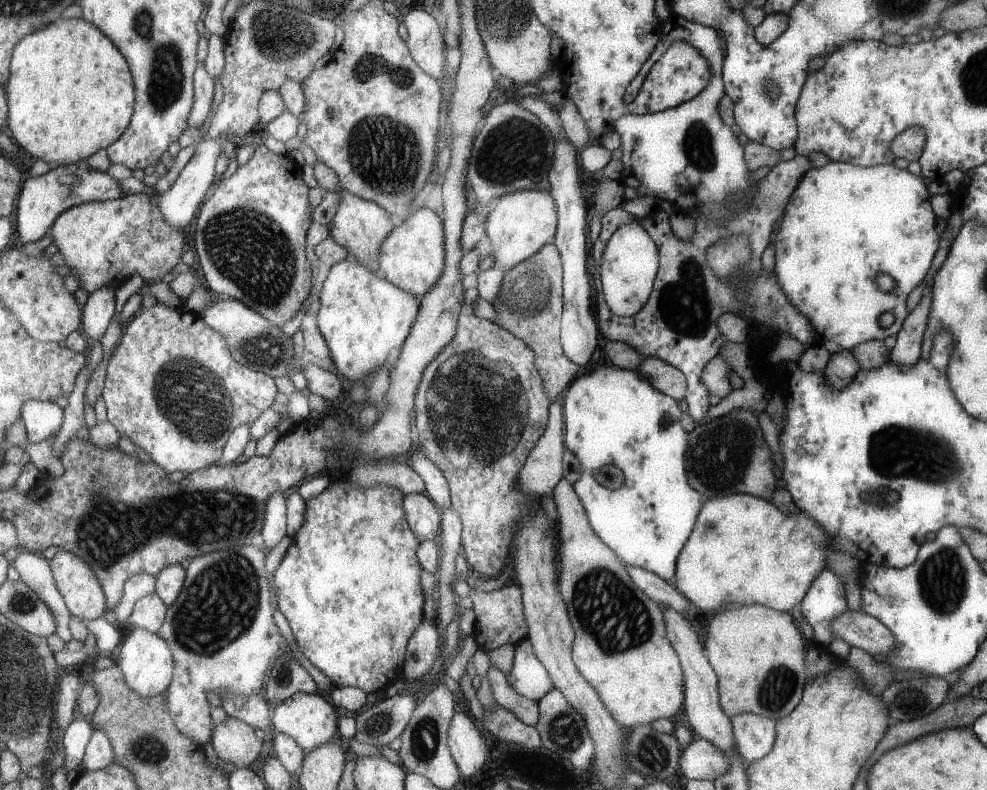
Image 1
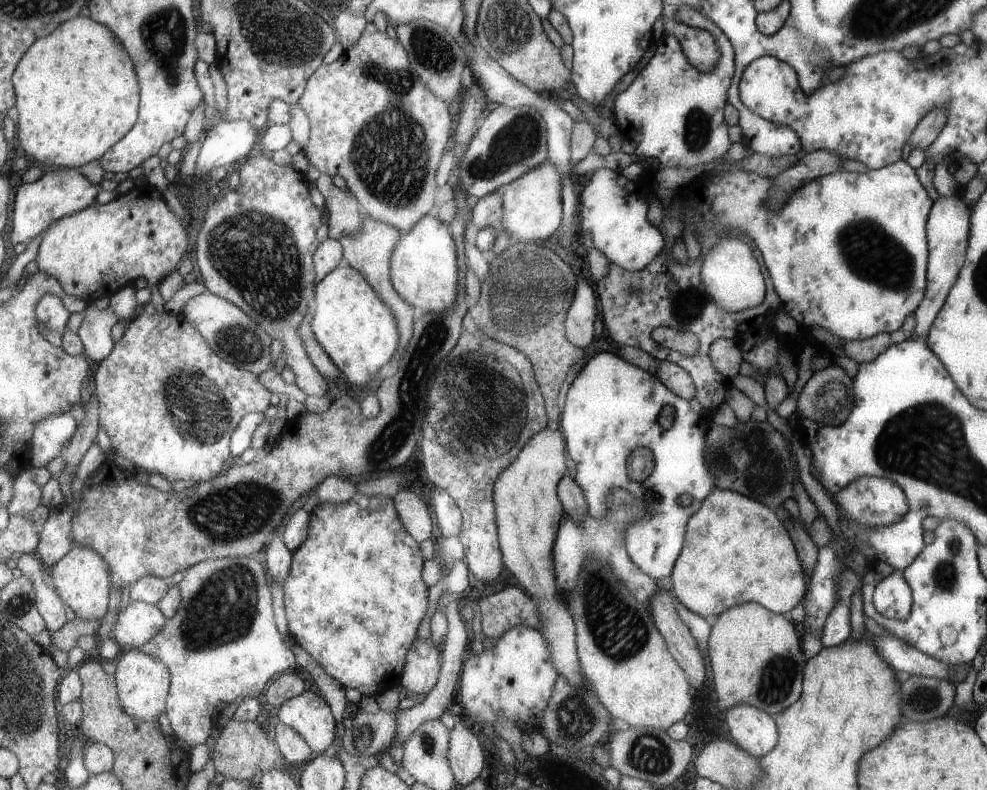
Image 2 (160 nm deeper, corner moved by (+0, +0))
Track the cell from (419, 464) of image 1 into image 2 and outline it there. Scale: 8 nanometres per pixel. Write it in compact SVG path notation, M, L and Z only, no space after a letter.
M434 488L431 496L431 510L442 536L458 536L461 528L461 510L453 503L453 498L441 488Z

